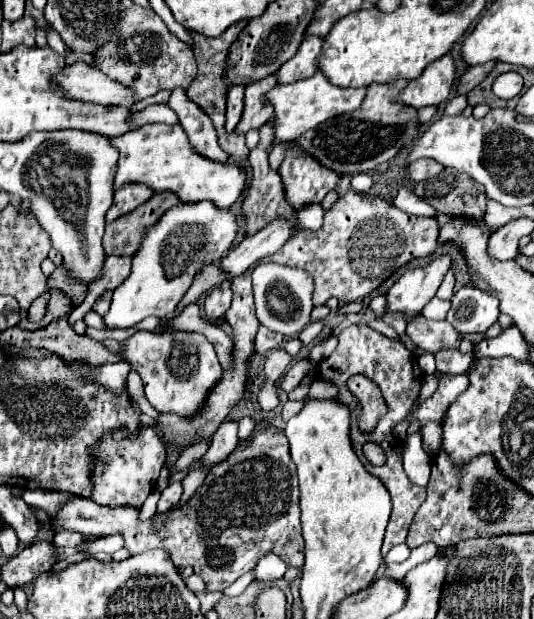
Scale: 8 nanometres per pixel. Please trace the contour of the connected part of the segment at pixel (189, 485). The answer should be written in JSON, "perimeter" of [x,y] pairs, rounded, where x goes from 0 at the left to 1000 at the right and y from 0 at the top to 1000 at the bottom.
{"perimeter":[[[375,754],[373,758],[356,763],[341,777],[343,796],[341,796],[341,809],[337,809],[337,816],[330,816],[330,822],[333,819],[341,819],[341,816],[348,816],[348,809],[367,796],[371,787],[378,784],[386,767],[393,763],[395,758],[386,754]]]}

